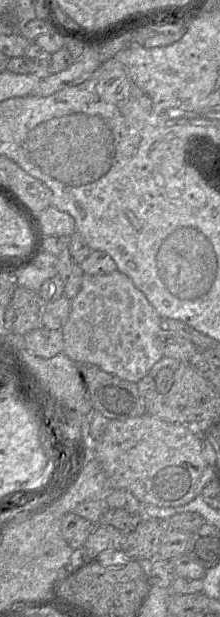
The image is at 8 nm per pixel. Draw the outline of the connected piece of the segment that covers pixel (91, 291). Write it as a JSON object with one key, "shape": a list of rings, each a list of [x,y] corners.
{"shape":[[[116,270],[105,275],[84,274],[79,293],[71,300],[71,310],[61,327],[63,354],[77,364],[92,364],[119,378],[137,383],[163,355],[161,317],[132,280]]]}

